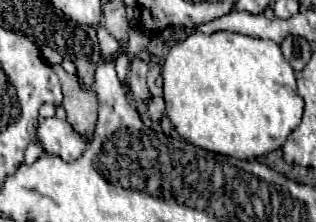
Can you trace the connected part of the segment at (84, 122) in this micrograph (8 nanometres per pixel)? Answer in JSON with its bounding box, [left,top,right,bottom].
[54,66,98,138]

